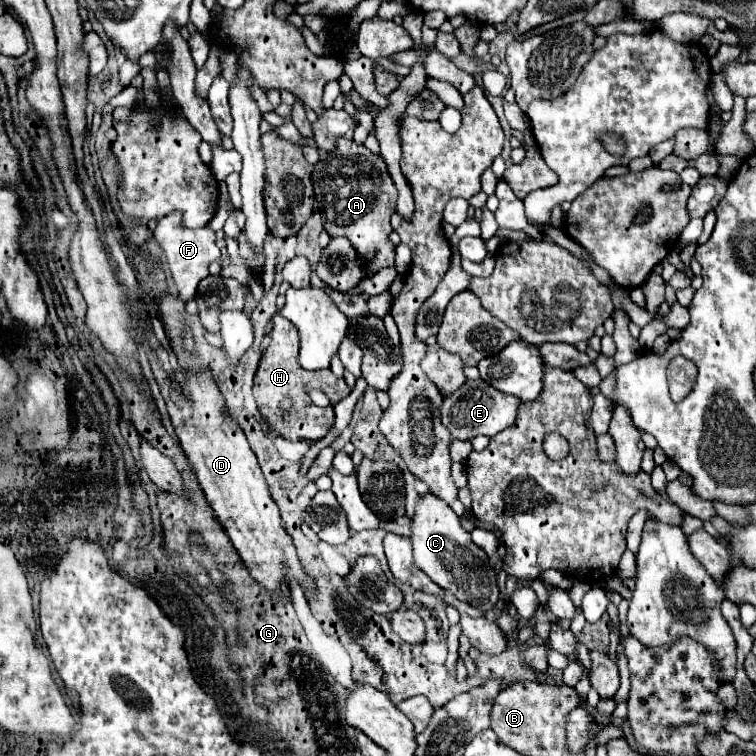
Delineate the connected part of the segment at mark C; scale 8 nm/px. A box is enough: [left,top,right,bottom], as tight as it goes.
[413,495,499,611]

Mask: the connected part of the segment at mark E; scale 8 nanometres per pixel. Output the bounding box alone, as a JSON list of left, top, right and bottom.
[441,379,521,441]

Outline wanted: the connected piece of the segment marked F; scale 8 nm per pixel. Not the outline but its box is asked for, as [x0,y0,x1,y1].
[155,213,221,303]

